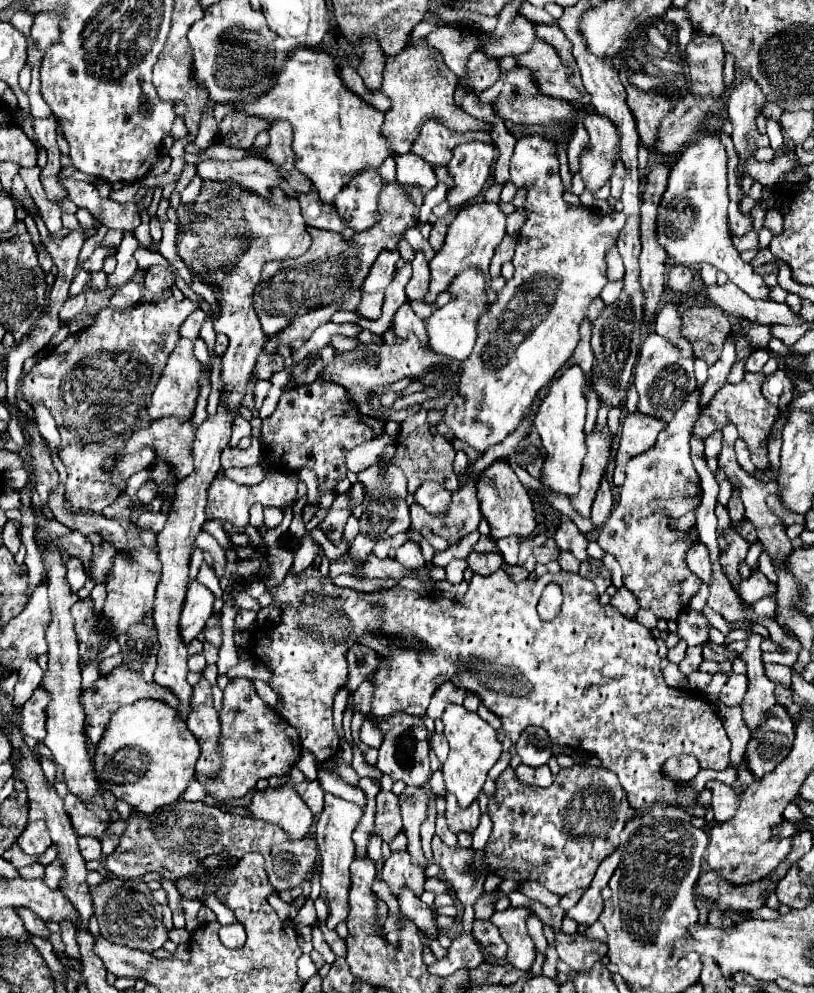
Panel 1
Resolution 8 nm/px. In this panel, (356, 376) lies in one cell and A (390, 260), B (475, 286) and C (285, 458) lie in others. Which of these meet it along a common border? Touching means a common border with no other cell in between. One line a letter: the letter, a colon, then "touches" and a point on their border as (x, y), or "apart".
A: apart
B: touches (436, 352)
C: touches (340, 385)

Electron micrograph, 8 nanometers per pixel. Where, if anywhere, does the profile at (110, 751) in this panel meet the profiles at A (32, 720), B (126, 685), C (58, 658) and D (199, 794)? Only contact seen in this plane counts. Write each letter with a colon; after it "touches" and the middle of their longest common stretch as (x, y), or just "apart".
A: apart
B: touches (131, 704)
C: touches (94, 773)
D: touches (186, 788)

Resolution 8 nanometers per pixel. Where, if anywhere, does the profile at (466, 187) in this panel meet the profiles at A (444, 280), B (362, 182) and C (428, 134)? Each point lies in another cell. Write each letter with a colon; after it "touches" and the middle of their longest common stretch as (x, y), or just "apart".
A: touches (463, 205)
B: apart
C: touches (466, 142)

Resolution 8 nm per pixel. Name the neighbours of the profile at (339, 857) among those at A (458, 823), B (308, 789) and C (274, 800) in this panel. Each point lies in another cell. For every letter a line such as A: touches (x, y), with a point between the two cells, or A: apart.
A: apart
B: touches (323, 805)
C: touches (313, 824)

